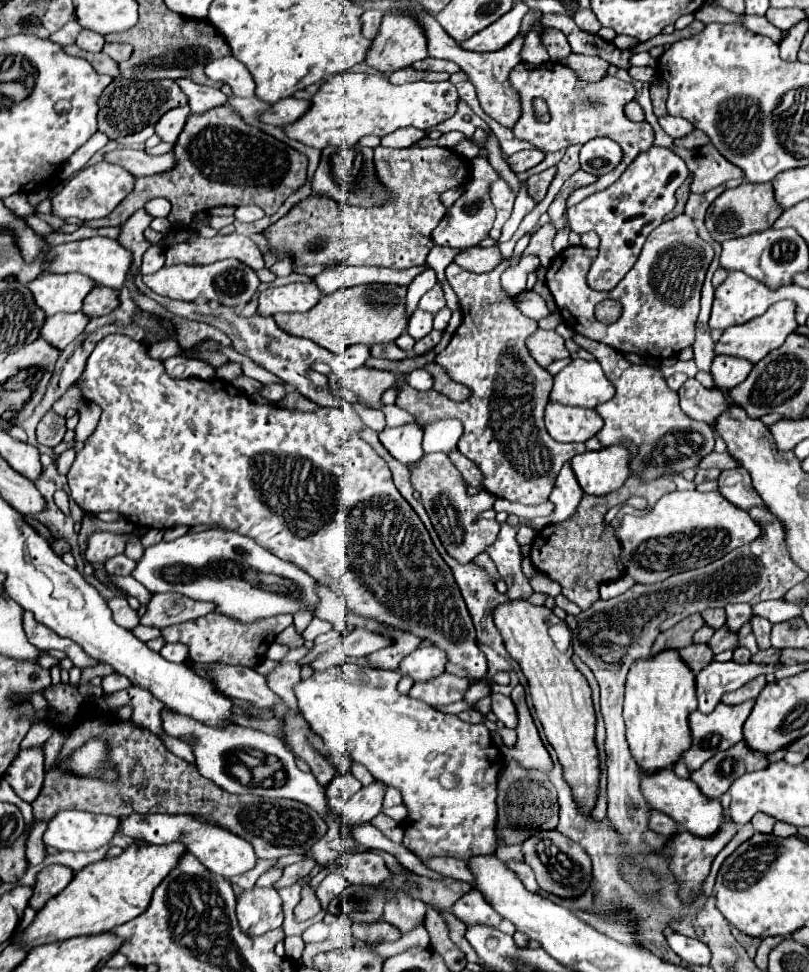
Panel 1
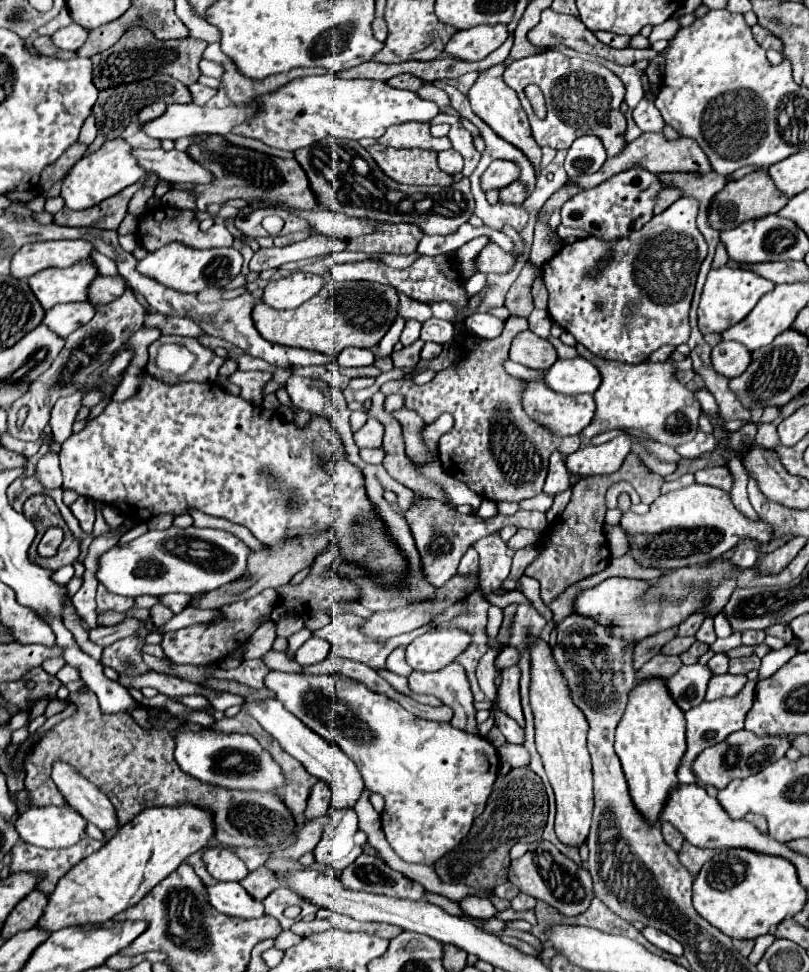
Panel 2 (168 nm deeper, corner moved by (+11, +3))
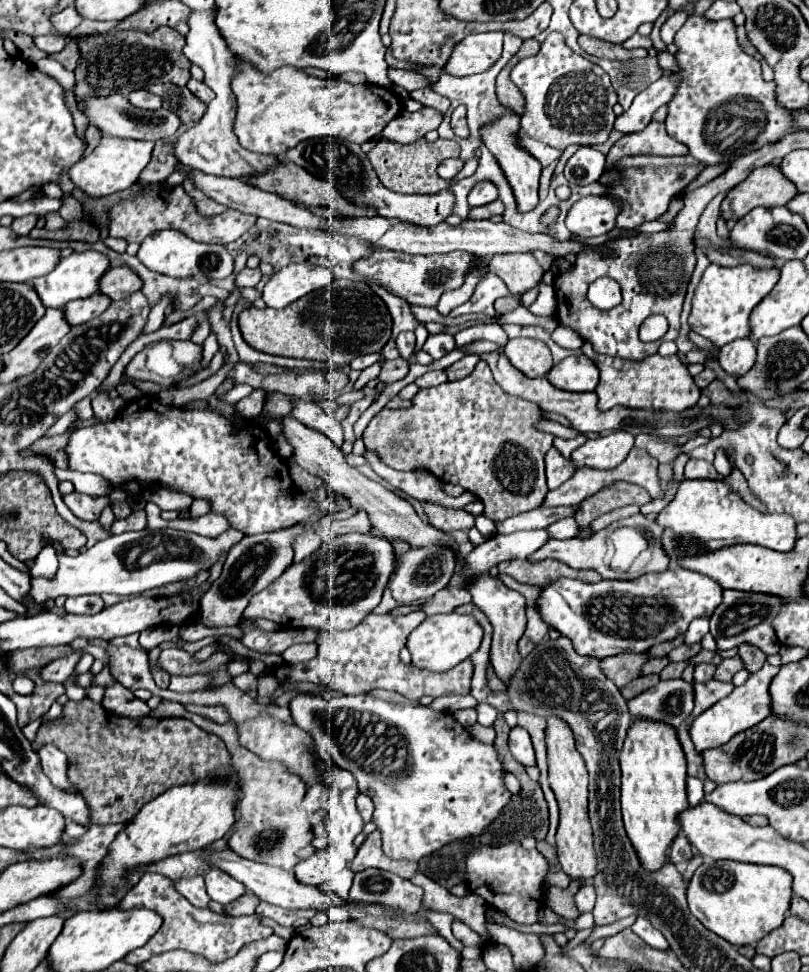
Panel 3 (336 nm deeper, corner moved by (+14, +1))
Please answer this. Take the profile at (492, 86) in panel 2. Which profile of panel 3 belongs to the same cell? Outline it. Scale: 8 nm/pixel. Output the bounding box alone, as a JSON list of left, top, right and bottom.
[482,114,540,212]

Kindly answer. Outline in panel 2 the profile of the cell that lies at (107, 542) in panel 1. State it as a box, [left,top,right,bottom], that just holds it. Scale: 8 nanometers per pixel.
[71,498,95,532]

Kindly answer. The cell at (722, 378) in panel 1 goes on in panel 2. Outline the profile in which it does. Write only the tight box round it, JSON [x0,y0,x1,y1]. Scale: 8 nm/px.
[711,342,751,378]

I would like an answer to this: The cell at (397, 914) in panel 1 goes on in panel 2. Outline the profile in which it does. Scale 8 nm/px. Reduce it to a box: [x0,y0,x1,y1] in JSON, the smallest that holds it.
[339,854,423,900]

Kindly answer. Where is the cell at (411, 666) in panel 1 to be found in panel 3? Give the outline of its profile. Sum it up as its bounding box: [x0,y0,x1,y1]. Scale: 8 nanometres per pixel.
[406,612,484,672]

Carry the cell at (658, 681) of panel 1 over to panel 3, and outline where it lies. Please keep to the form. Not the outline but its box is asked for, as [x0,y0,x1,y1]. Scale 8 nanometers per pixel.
[622,722,688,872]

